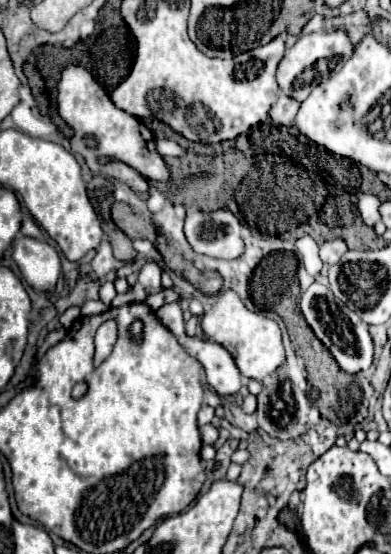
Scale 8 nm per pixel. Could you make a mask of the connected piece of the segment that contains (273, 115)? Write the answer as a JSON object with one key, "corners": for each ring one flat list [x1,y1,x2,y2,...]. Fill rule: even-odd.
{"corners":[[278,95,276,103,270,107,268,115,276,125,286,125,288,127,288,125,292,125,292,121,294,121,294,117,298,113,298,107,300,107,298,101,294,101,294,99,286,97,286,95]]}

